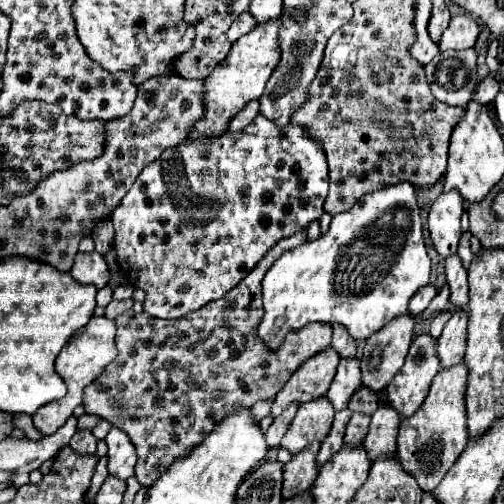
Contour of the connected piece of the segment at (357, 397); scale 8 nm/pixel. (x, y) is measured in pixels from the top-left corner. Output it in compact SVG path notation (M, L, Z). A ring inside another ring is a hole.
M361 385L349 399L349 405L347 405L351 411L361 411L361 413L367 413L367 415L373 415L375 413L375 407L377 407L377 393L365 385Z

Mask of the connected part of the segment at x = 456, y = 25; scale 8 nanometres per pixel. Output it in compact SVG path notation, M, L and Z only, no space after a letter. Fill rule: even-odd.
M457 15L451 19L449 27L443 31L439 45L439 51L449 49L469 49L475 45L479 35L479 25L471 15Z

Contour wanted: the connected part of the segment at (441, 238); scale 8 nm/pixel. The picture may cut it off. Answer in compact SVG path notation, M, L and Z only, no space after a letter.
M455 189L441 193L429 209L427 225L431 241L441 257L447 257L457 251L457 243L461 239L461 213L463 197Z

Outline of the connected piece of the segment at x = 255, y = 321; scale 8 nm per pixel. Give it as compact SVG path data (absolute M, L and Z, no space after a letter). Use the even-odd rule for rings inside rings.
M307 229L293 233L291 237L275 243L263 261L231 291L227 291L221 299L207 303L205 307L179 317L179 319L155 319L145 313L123 313L115 319L119 331L119 355L95 383L85 387L83 405L87 413L99 415L107 419L115 427L123 427L131 441L137 447L137 469L135 477L141 485L153 485L163 471L171 465L171 459L185 455L211 431L215 419L223 417L223 409L227 411L227 403L243 403L243 407L253 407L259 399L275 397L277 391L287 383L287 379L297 371L297 367L309 359L311 355L323 351L331 343L331 325L329 323L309 323L301 327L297 333L287 333L285 341L279 349L269 349L263 339L257 335L257 327L263 319L263 303L261 303L261 283L271 263L281 255L281 251L297 247L307 241Z

